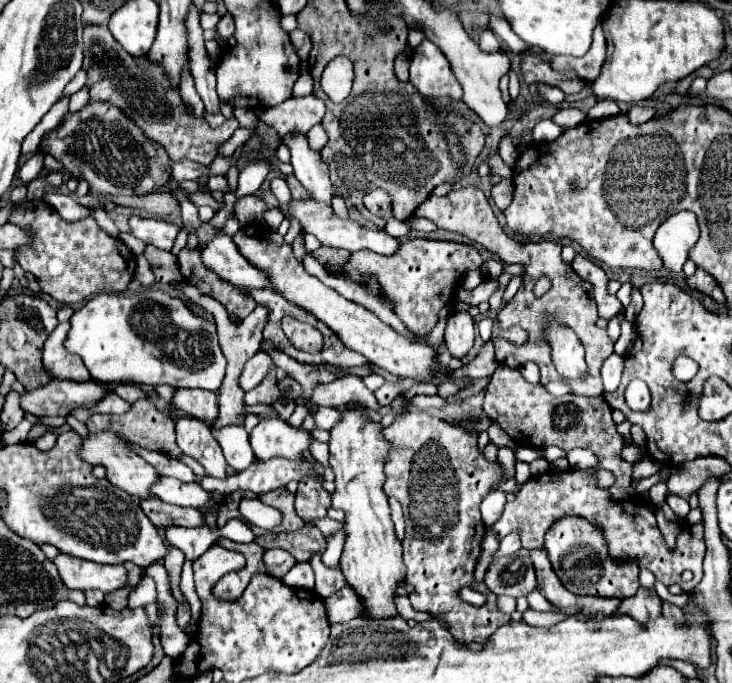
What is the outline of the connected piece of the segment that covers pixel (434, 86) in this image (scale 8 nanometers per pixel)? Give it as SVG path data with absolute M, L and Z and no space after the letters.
M422 42L414 48L410 60L410 82L426 98L462 100L462 86L456 80L448 58L432 42Z

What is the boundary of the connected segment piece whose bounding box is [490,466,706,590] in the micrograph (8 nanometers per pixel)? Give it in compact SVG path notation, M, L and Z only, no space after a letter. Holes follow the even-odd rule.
M590 466L582 470L568 470L564 474L546 472L530 478L526 484L522 484L520 492L516 494L516 500L504 506L500 520L494 526L490 526L490 530L494 532L496 538L504 538L510 532L520 532L520 542L524 548L542 548L544 534L556 520L564 516L580 516L586 518L590 524L600 526L608 546L608 554L618 564L634 560L638 568L648 568L662 584L670 586L678 582L684 590L692 590L702 580L702 560L706 554L703 522L694 525L683 524L683 545L678 541L674 550L668 550L656 526L654 506L650 502L638 500L640 496L628 500L614 500L608 488L598 486L596 482L598 470L600 470L598 466ZM684 570L690 570L694 574L694 578L686 584L680 580L680 574Z

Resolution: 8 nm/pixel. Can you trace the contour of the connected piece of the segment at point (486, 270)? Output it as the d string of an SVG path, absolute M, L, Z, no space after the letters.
M486 260L486 262L480 266L480 272L482 272L482 276L484 276L484 278L498 280L498 276L502 276L502 272L504 272L504 266L502 266L502 262Z

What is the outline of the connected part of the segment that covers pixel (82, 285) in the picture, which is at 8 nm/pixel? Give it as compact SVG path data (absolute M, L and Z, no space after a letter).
M24 202L14 208L10 222L36 228L36 240L28 248L16 250L16 260L36 276L42 292L62 304L80 304L94 294L122 294L134 278L136 256L120 240L108 236L94 218L66 222L58 212L44 202Z

